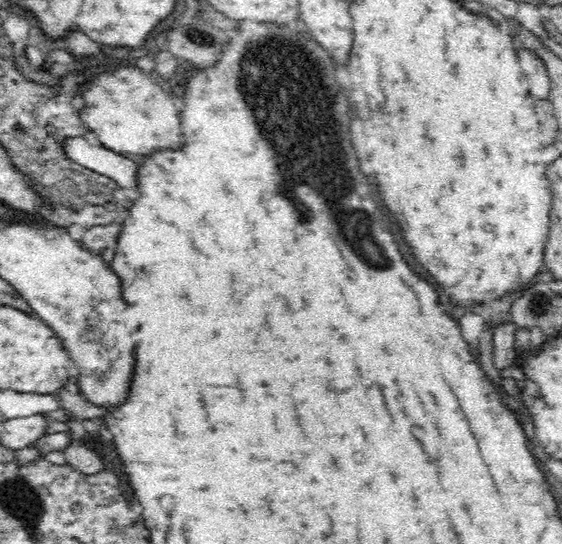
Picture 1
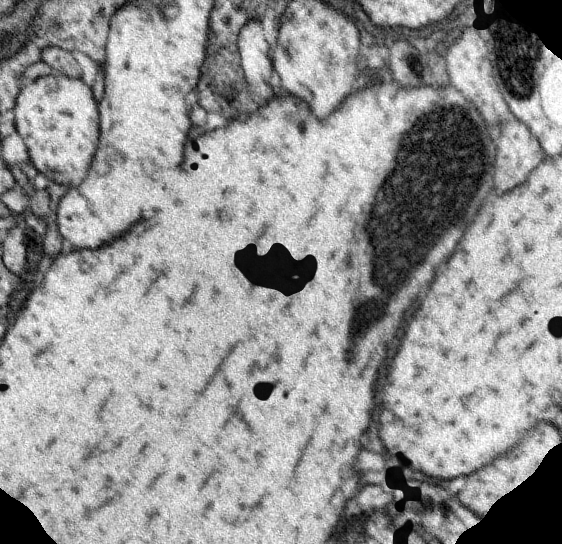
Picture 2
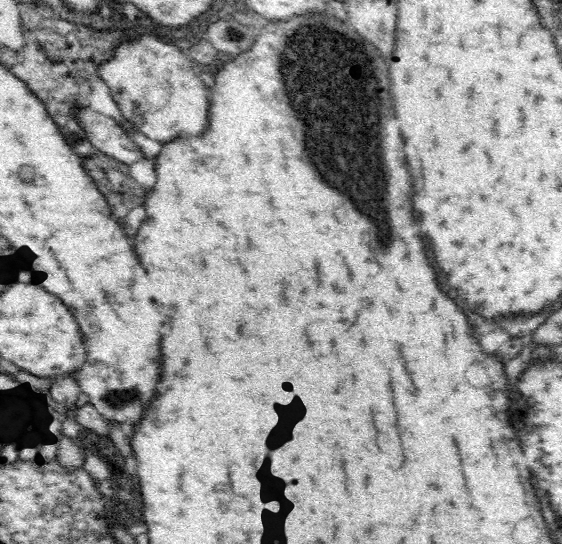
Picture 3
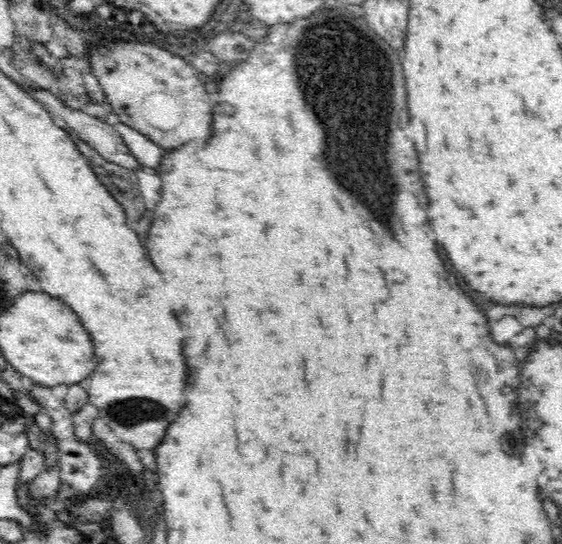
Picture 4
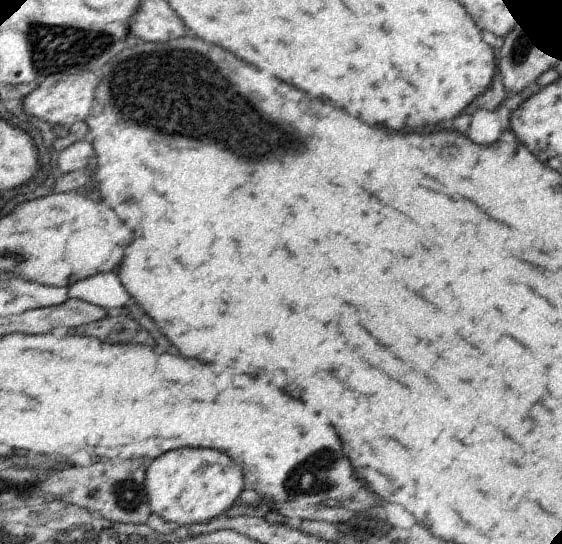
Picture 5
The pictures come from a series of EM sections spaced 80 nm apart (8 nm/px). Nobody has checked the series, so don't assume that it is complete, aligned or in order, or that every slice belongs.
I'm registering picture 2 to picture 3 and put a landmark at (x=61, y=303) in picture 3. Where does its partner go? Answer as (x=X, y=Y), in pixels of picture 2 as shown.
(x=103, y=139)

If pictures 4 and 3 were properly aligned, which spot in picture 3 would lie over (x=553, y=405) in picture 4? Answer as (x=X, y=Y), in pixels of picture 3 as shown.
(x=558, y=412)

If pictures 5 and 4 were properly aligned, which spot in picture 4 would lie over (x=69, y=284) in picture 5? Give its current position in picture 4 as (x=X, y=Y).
(x=131, y=124)

